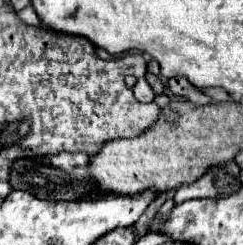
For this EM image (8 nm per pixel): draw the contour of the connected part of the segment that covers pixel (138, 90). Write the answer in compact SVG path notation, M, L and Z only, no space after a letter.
M143 77L137 79L137 85L133 87L133 93L135 93L135 97L137 97L141 103L151 103L153 97L155 97L153 89L149 87L149 83L147 83Z

